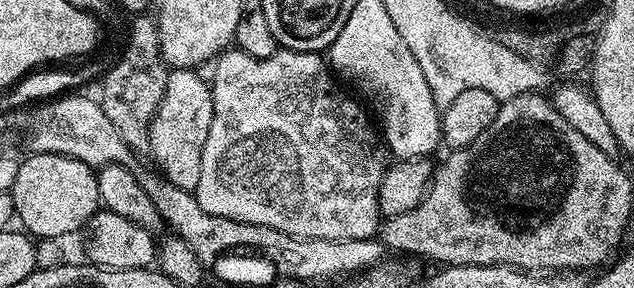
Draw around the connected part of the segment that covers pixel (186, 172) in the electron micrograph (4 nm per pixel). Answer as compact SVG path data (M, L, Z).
M178 68L170 71L169 77L167 78L167 90L163 90L163 98L159 102L159 106L155 110L155 118L151 122L149 127L149 146L147 149L148 155L153 155L153 160L158 164L160 175L164 176L165 179L170 180L175 186L179 186L183 190L187 190L191 193L196 193L197 187L199 186L199 166L203 166L203 146L207 142L209 137L209 131L211 130L211 118L213 117L213 90L212 87L206 81L202 80L200 75L196 71L187 68Z

